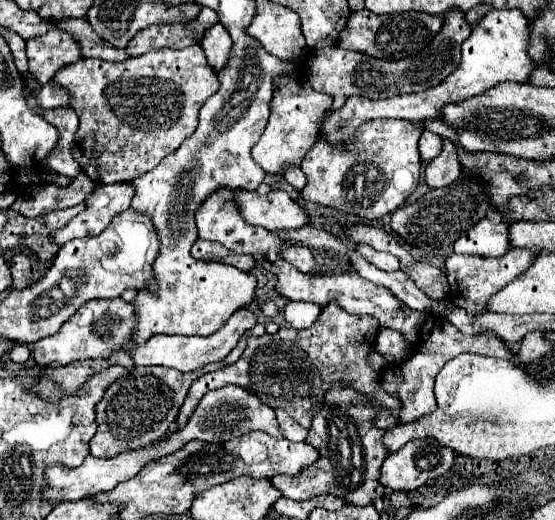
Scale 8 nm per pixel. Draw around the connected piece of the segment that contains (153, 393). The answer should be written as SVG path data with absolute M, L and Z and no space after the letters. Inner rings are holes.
M257 324L255 328L247 330L243 334L243 338L239 340L239 344L231 350L231 354L225 360L207 364L201 370L181 374L181 372L177 372L173 368L165 368L165 366L135 366L129 374L121 376L121 380L115 380L105 390L105 396L101 398L101 402L95 408L99 428L89 444L91 454L97 458L113 458L125 450L135 450L135 448L141 448L141 446L161 440L165 436L165 432L169 432L169 428L173 426L173 420L177 420L177 412L179 412L181 404L185 402L185 396L187 396L193 380L197 380L201 374L221 370L229 362L235 362L243 354L243 350L247 346L247 338L251 334L257 334L257 336L265 334L265 326ZM151 376L157 380L159 386L151 386Z

